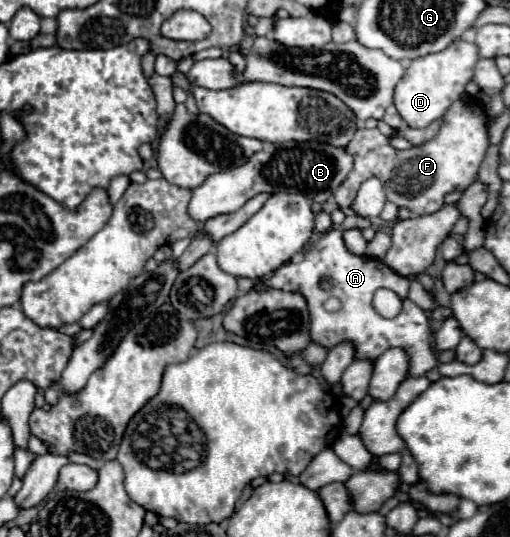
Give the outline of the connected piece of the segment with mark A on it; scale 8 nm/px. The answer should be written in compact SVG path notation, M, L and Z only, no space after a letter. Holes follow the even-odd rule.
M330 229L328 233L324 233L324 237L318 241L318 243L314 243L314 247L310 249L310 251L306 251L304 253L304 257L300 259L300 261L296 261L296 263L284 263L278 271L274 271L272 273L272 277L266 281L266 285L260 285L258 289L268 289L268 287L276 287L276 289L282 289L282 291L300 291L300 293L304 293L304 297L308 299L308 309L310 309L310 335L312 335L312 341L314 343L320 343L320 345L324 345L324 347L334 347L338 341L354 341L354 347L356 347L356 359L370 359L370 361L376 361L386 349L390 349L390 347L402 347L402 349L406 349L406 353L410 355L410 375L414 375L414 377L420 377L420 375L424 375L424 373L428 373L434 365L436 365L436 359L434 359L434 355L432 355L432 349L430 349L430 323L428 323L428 317L426 317L426 313L416 305L416 303L412 303L408 297L404 297L404 295L408 295L408 287L410 287L410 279L406 279L406 277L398 277L392 269L386 269L386 265L382 263L382 261L378 261L378 259L368 259L368 257L358 257L358 255L354 255L354 253L350 253L346 247L344 247L344 239L342 239L342 231L338 231L338 229ZM324 277L328 277L328 279L332 279L334 281L334 285L332 285L332 289L328 289L328 291L324 291L324 289L320 289L320 279L324 279ZM378 287L386 287L386 289L392 289L392 291L396 291L398 295L402 295L404 297L404 307L402 307L402 311L400 311L400 315L398 317L394 317L394 319L384 319L384 317L380 317L378 313L376 313L376 309L372 307L372 297L374 297L374 291L378 289ZM330 297L336 297L336 299L340 299L340 303L342 303L342 307L340 307L340 311L336 311L336 313L330 313L330 311L326 311L324 309L324 301L326 299L330 299Z

